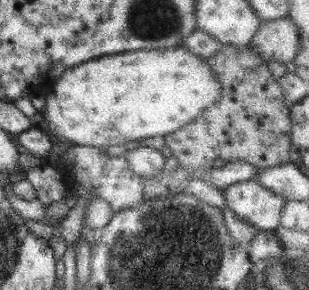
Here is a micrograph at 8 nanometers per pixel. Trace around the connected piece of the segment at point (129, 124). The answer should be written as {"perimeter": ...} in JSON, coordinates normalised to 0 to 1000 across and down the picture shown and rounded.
{"perimeter":[[[583,155],[566,166],[537,169],[485,169],[395,179],[324,193],[307,207],[285,207],[259,224],[243,224],[236,234],[210,238],[194,266],[168,290],[162,321],[149,321],[142,341],[142,376],[133,386],[136,410],[149,417],[149,434],[136,424],[142,452],[155,452],[168,479],[217,479],[227,493],[243,493],[246,503],[278,503],[320,510],[337,517],[356,500],[408,500],[414,486],[440,486],[440,479],[485,479],[534,469],[547,459],[563,459],[583,445],[599,424],[621,417],[660,372],[670,372],[709,331],[709,279],[683,255],[680,234],[670,228],[660,200],[641,197],[595,169]]]}

